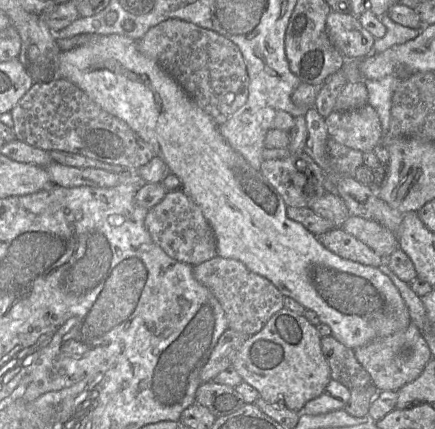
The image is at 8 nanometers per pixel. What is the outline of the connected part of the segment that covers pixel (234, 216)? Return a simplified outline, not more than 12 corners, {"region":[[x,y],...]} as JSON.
{"region":[[91,34],[61,77],[124,121],[242,262],[355,349],[405,330],[377,267],[287,216],[137,42]]}

